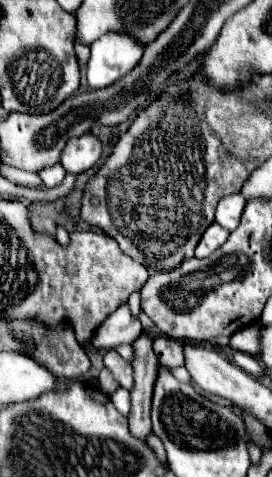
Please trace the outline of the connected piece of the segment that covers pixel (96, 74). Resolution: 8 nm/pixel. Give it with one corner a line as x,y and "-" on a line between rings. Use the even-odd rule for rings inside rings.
108,32
92,44
92,52
86,64
86,80
88,86
106,88
114,84
114,80
122,78
138,60
142,58
144,48
130,36

